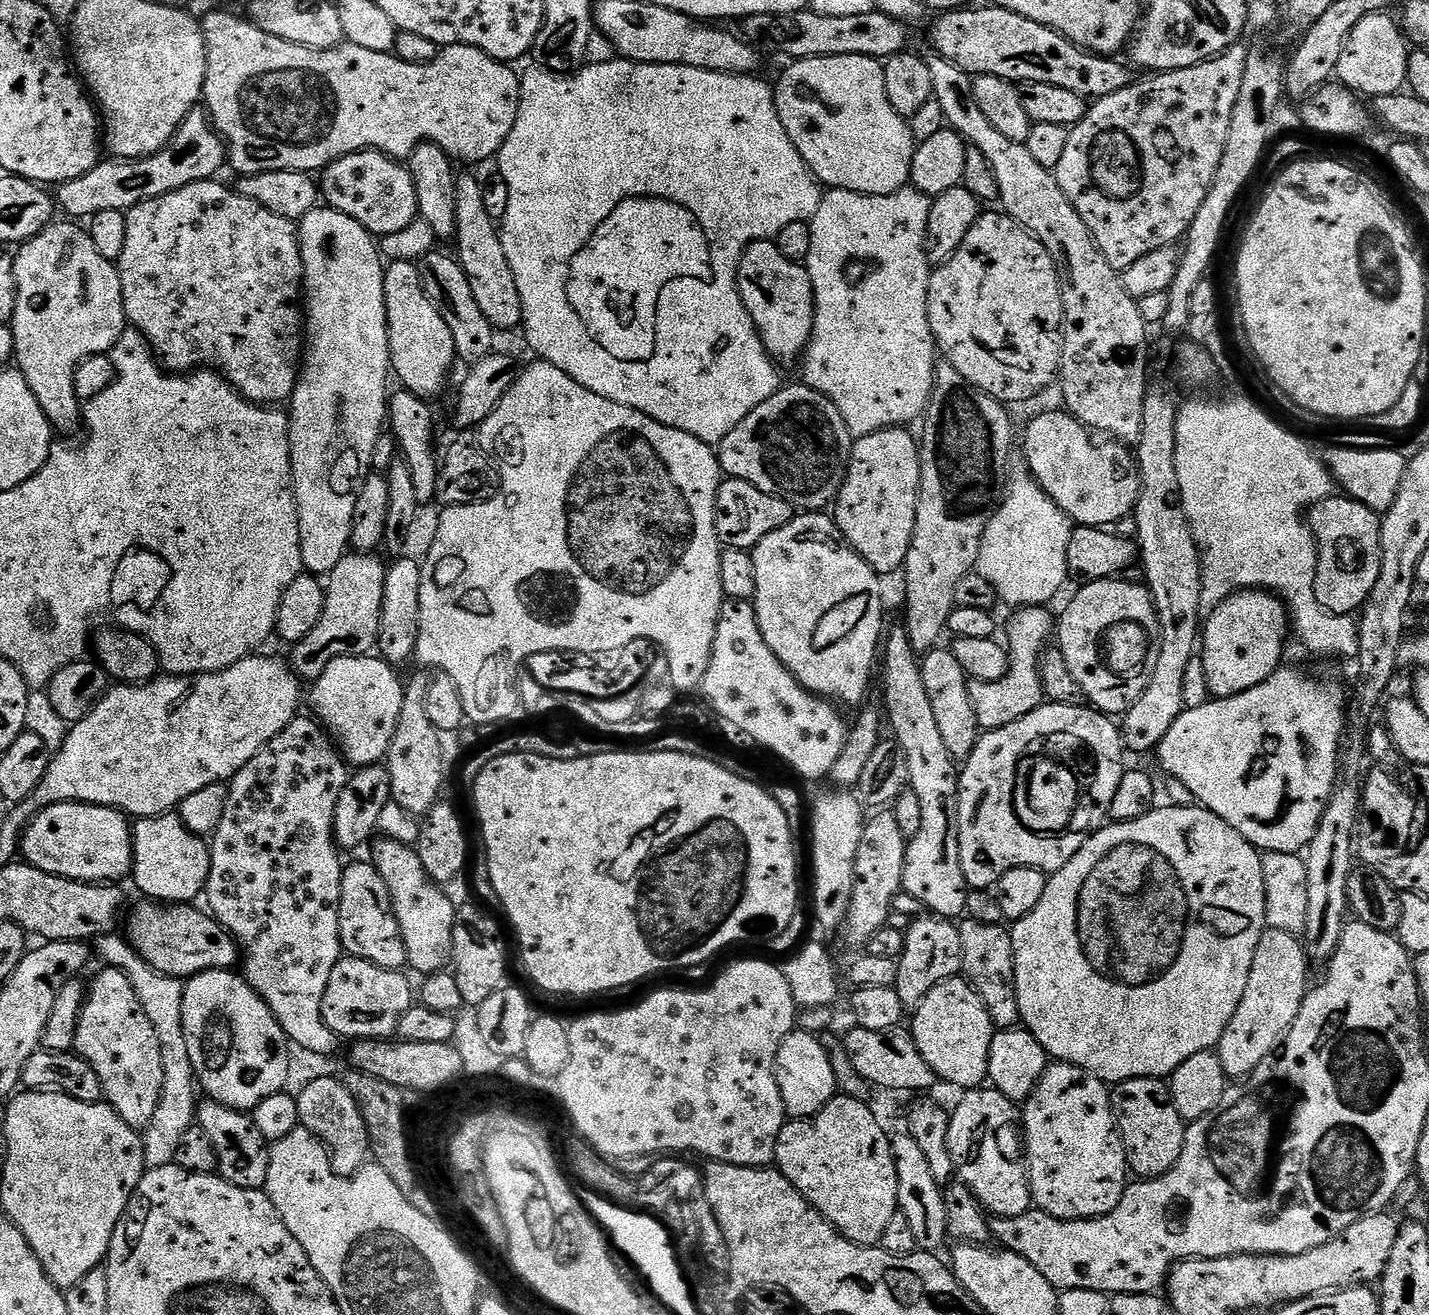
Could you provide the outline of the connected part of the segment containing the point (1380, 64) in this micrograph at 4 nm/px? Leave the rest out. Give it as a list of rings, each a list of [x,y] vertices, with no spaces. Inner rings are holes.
[[[1383,11],[1364,16],[1362,22],[1350,30],[1346,46],[1342,46],[1342,58],[1338,58],[1335,79],[1364,98],[1393,96],[1395,92],[1405,91],[1408,82],[1406,62],[1410,45],[1401,25],[1397,21],[1395,24],[1388,15],[1387,11]]]

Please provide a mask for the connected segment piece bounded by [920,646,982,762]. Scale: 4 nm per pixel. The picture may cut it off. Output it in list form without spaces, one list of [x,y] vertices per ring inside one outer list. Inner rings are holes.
[[[937,646],[932,651],[923,653],[920,669],[922,682],[926,685],[926,695],[930,697],[930,706],[934,709],[934,719],[942,734],[942,742],[953,760],[963,762],[972,753],[982,735],[980,723],[974,714],[974,702],[970,702],[970,677],[962,670],[958,658],[954,658],[952,651],[944,646]]]

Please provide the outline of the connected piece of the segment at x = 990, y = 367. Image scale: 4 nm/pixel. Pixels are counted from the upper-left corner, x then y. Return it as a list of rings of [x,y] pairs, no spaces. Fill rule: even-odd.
[[[988,210],[980,215],[978,222],[974,222],[970,234],[966,234],[962,246],[958,246],[955,254],[944,264],[931,269],[928,278],[928,321],[932,336],[936,339],[939,355],[950,366],[954,366],[954,370],[958,370],[958,374],[962,374],[962,378],[966,378],[966,382],[970,382],[978,390],[990,394],[1005,406],[1020,404],[1023,400],[1038,395],[1043,388],[1048,388],[1051,384],[1053,387],[1054,381],[1060,375],[1060,363],[1064,353],[1064,307],[1062,306],[1060,275],[1056,273],[1056,263],[1054,258],[1050,258],[1046,246],[1042,246],[1042,242],[1038,242],[1038,238],[1034,238],[1018,222],[1005,216],[1003,211]]]

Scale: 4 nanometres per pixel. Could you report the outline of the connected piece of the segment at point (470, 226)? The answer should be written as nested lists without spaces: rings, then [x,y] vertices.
[[[462,171],[456,177],[457,222],[454,237],[454,255],[470,282],[470,291],[478,301],[482,314],[497,330],[519,329],[524,322],[522,298],[518,298],[518,282],[514,282],[514,270],[506,262],[506,250],[502,250],[502,238],[498,221],[490,218],[484,201],[484,184],[476,181],[470,173]]]

